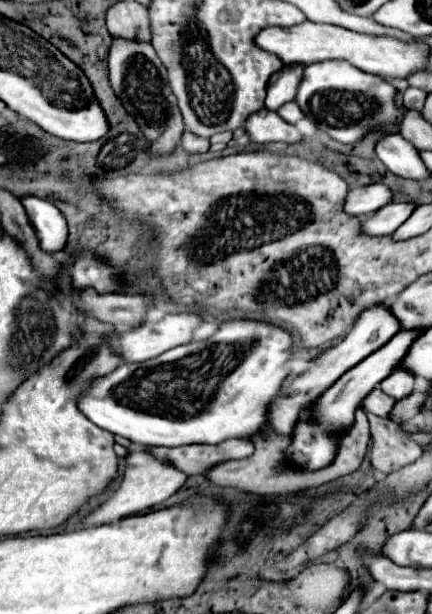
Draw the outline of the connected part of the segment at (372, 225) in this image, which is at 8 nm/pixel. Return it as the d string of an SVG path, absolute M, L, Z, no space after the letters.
M388 203L376 215L362 221L362 229L370 235L392 235L416 209L414 203Z

